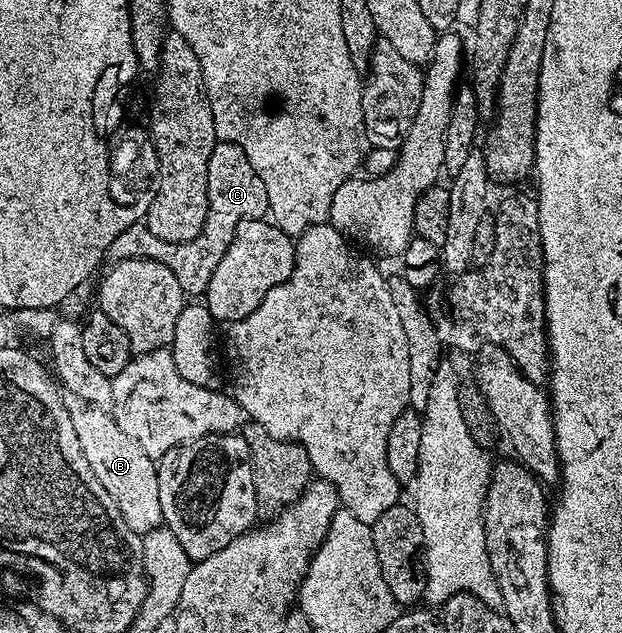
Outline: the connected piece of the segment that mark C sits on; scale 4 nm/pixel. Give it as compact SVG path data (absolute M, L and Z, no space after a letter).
M216 140L213 155L209 159L207 198L207 218L195 239L185 243L169 243L165 239L157 239L146 223L136 223L125 227L125 231L121 231L121 235L109 243L106 260L114 263L144 257L160 261L169 267L169 271L173 271L173 275L177 275L177 283L181 283L181 291L188 298L202 298L209 287L214 268L221 263L225 251L229 251L229 243L233 243L233 231L237 231L237 223L263 219L269 213L265 183L261 183L257 171L253 171L249 159L245 159L245 151L235 141Z

